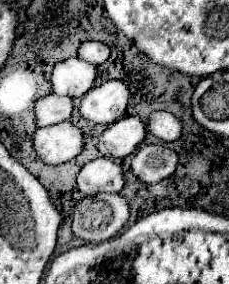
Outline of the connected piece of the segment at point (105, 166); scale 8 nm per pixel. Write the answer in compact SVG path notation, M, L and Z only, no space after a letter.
M99 157L89 161L77 175L77 187L83 195L119 193L125 185L123 169L115 159Z

